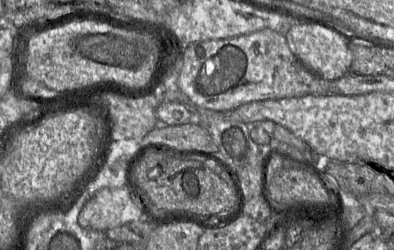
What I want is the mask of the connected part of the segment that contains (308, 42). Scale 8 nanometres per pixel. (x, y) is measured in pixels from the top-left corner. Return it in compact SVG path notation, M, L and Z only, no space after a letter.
M300 20L284 35L291 52L312 73L333 81L346 75L352 63L350 41L331 27L318 21Z

